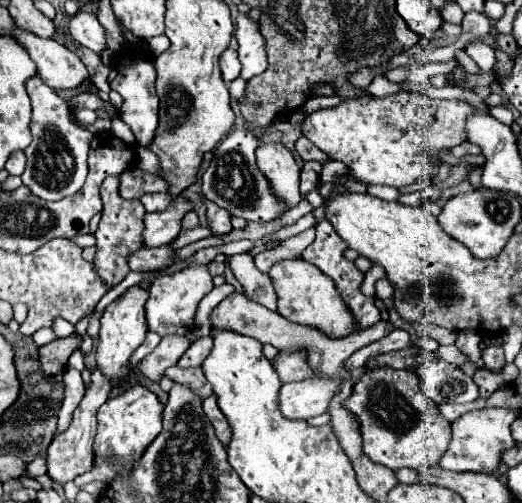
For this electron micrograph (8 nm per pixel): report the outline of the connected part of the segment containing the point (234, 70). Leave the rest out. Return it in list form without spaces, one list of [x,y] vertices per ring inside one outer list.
[[[228,48],[228,50],[222,52],[222,56],[220,56],[220,70],[222,70],[222,76],[224,76],[226,84],[230,84],[232,80],[236,80],[240,76],[240,62],[238,62],[236,50]]]

